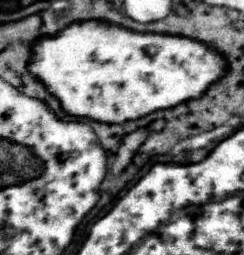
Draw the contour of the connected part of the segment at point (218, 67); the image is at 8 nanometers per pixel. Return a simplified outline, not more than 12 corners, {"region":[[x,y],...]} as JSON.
{"region":[[88,20],[28,70],[66,114],[122,124],[202,96],[214,48]]}

